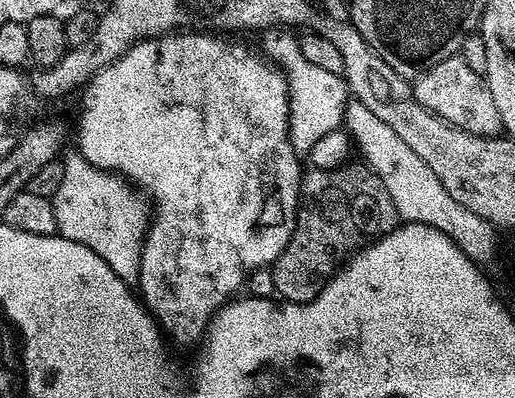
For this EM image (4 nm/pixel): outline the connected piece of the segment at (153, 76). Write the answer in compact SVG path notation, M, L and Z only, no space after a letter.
M172 31L164 36L147 37L132 44L121 57L98 71L79 93L81 114L77 117L77 145L81 148L78 149L80 156L96 169L103 169L114 175L120 174L142 194L153 193L151 220L143 233L145 242L139 249L141 266L137 269L136 288L139 290L141 304L149 310L154 322L164 332L166 329L175 340L182 341L185 345L191 344L192 341L200 342L218 309L234 295L242 292L241 284L248 279L249 273L263 268L264 265L272 266L277 256L287 248L296 227L298 197L303 176L303 168L301 169L300 163L297 162L299 154L289 142L288 76L272 61L262 56L256 48L248 49L241 41L224 39L224 36L213 31Z

